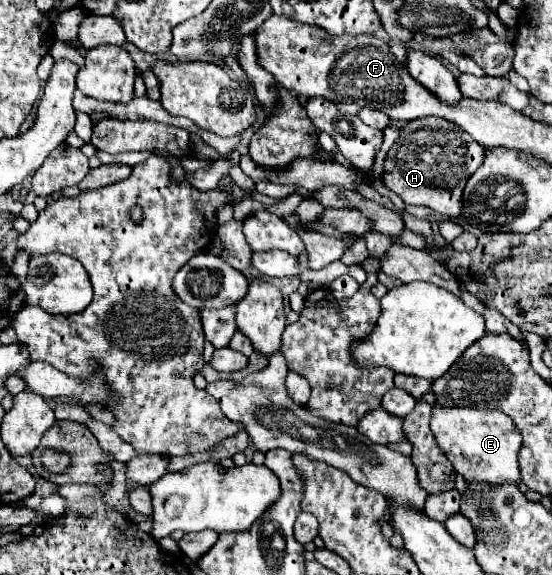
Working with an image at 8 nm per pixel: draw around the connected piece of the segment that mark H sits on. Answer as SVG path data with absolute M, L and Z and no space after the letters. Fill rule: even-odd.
M422 117L410 121L392 149L388 151L386 157L386 173L384 173L384 183L406 203L406 205L424 205L430 207L446 217L458 217L462 213L462 189L464 183L470 179L470 173L474 173L482 161L484 161L484 147L480 147L466 131L458 129L452 121L438 119L438 117Z

